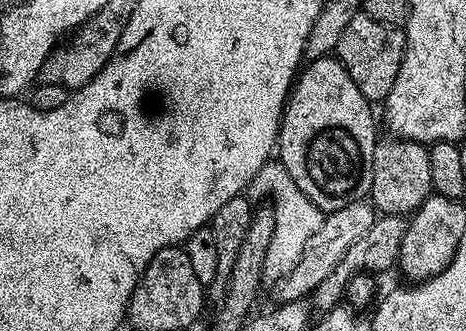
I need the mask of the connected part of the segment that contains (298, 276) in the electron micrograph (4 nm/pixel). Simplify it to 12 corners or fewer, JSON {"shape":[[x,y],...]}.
{"shape":[[368,200],[325,214],[274,302],[308,298],[376,223]]}

